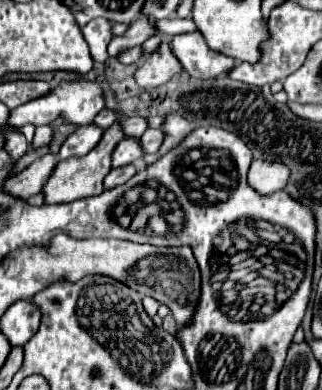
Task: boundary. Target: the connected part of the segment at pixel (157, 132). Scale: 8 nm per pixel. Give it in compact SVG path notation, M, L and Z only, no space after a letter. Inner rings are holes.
M147 129L145 135L141 137L141 147L145 153L159 151L161 143L163 143L163 131L161 129Z

